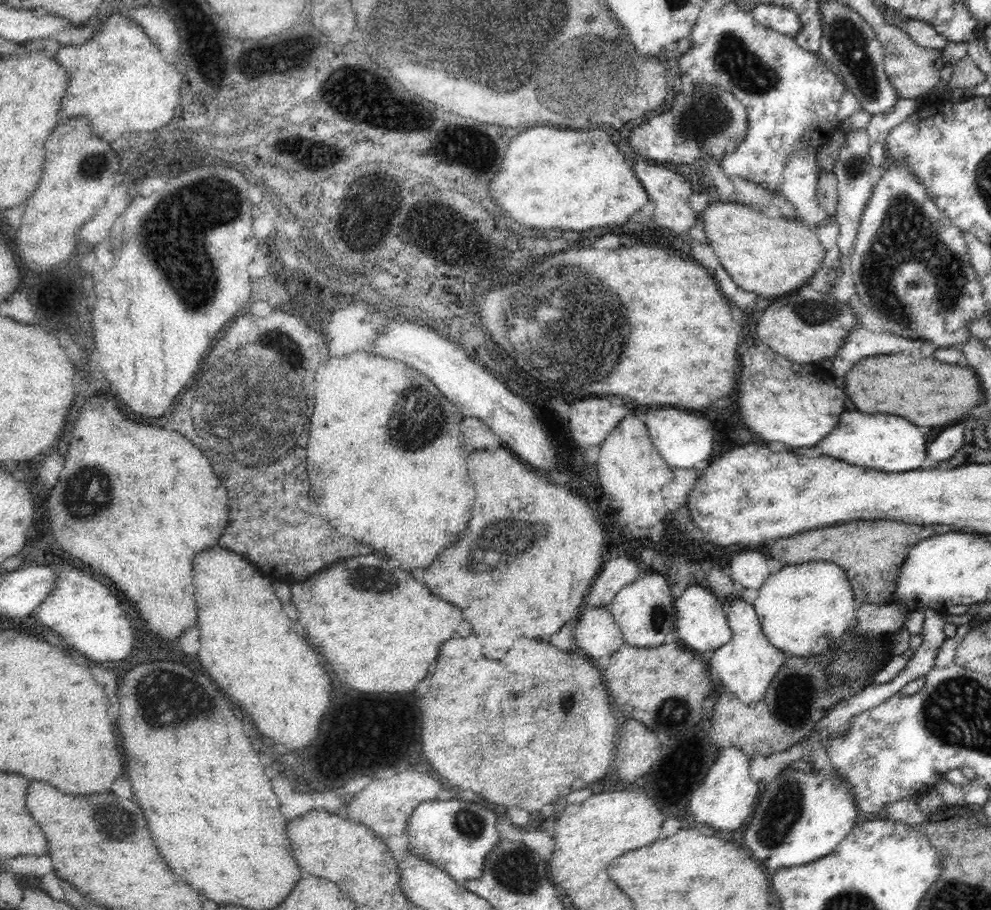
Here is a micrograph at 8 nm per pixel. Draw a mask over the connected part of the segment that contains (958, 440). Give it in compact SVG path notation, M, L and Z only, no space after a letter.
M960 421L950 426L944 426L944 429L927 446L927 460L919 468L936 468L938 463L949 461L957 450L963 446L964 429L970 422Z

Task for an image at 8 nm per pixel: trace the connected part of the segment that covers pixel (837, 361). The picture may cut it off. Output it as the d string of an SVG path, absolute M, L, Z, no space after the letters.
M866 328L852 330L833 359L833 381L843 388L846 373L862 358L876 354L918 354L924 346L926 351L937 348L931 341L914 341L887 332L874 333Z

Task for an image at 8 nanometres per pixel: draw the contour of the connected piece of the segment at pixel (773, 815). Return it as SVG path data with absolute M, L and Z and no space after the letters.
M814 764L808 766L808 772L790 768L766 786L754 818L744 832L744 844L770 872L784 866L810 864L828 856L844 840L857 823L858 811L849 784L834 769L818 770Z

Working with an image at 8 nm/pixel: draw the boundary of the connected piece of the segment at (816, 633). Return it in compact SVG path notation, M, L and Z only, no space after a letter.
M804 562L802 564L784 565L784 568L770 578L758 589L758 596L753 607L760 618L763 633L772 646L785 652L788 656L812 656L824 653L836 646L836 640L844 634L856 618L857 605L846 574L830 562Z

